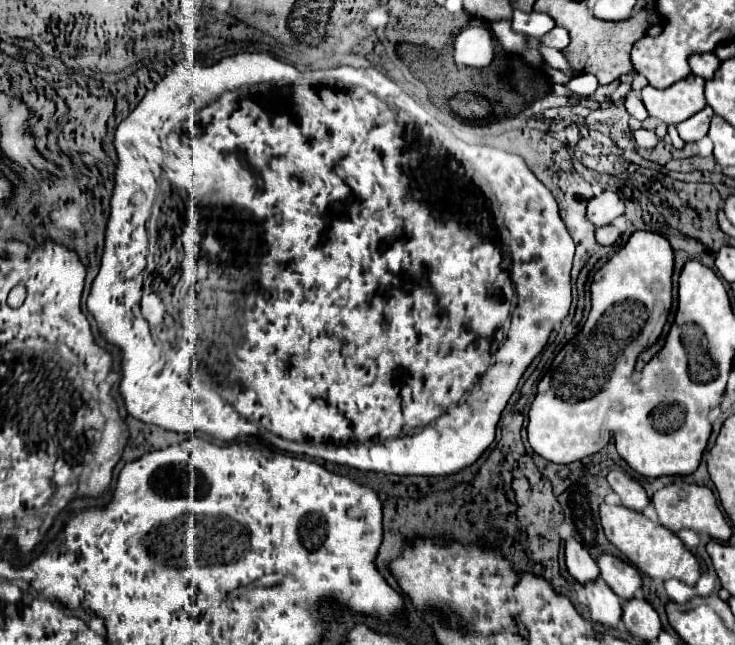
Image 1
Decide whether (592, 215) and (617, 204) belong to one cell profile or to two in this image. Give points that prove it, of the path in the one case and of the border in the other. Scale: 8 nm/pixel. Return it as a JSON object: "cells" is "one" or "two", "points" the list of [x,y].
{"cells":"one","points":[[593,218]]}

